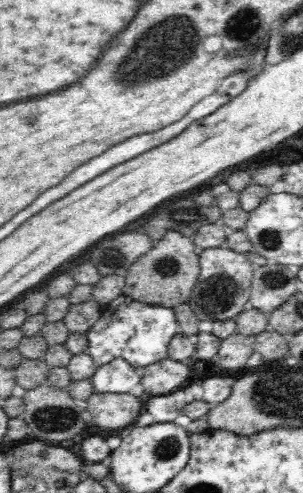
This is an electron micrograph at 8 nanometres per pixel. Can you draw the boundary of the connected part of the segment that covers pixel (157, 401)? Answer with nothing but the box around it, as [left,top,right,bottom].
[135,389,195,427]

